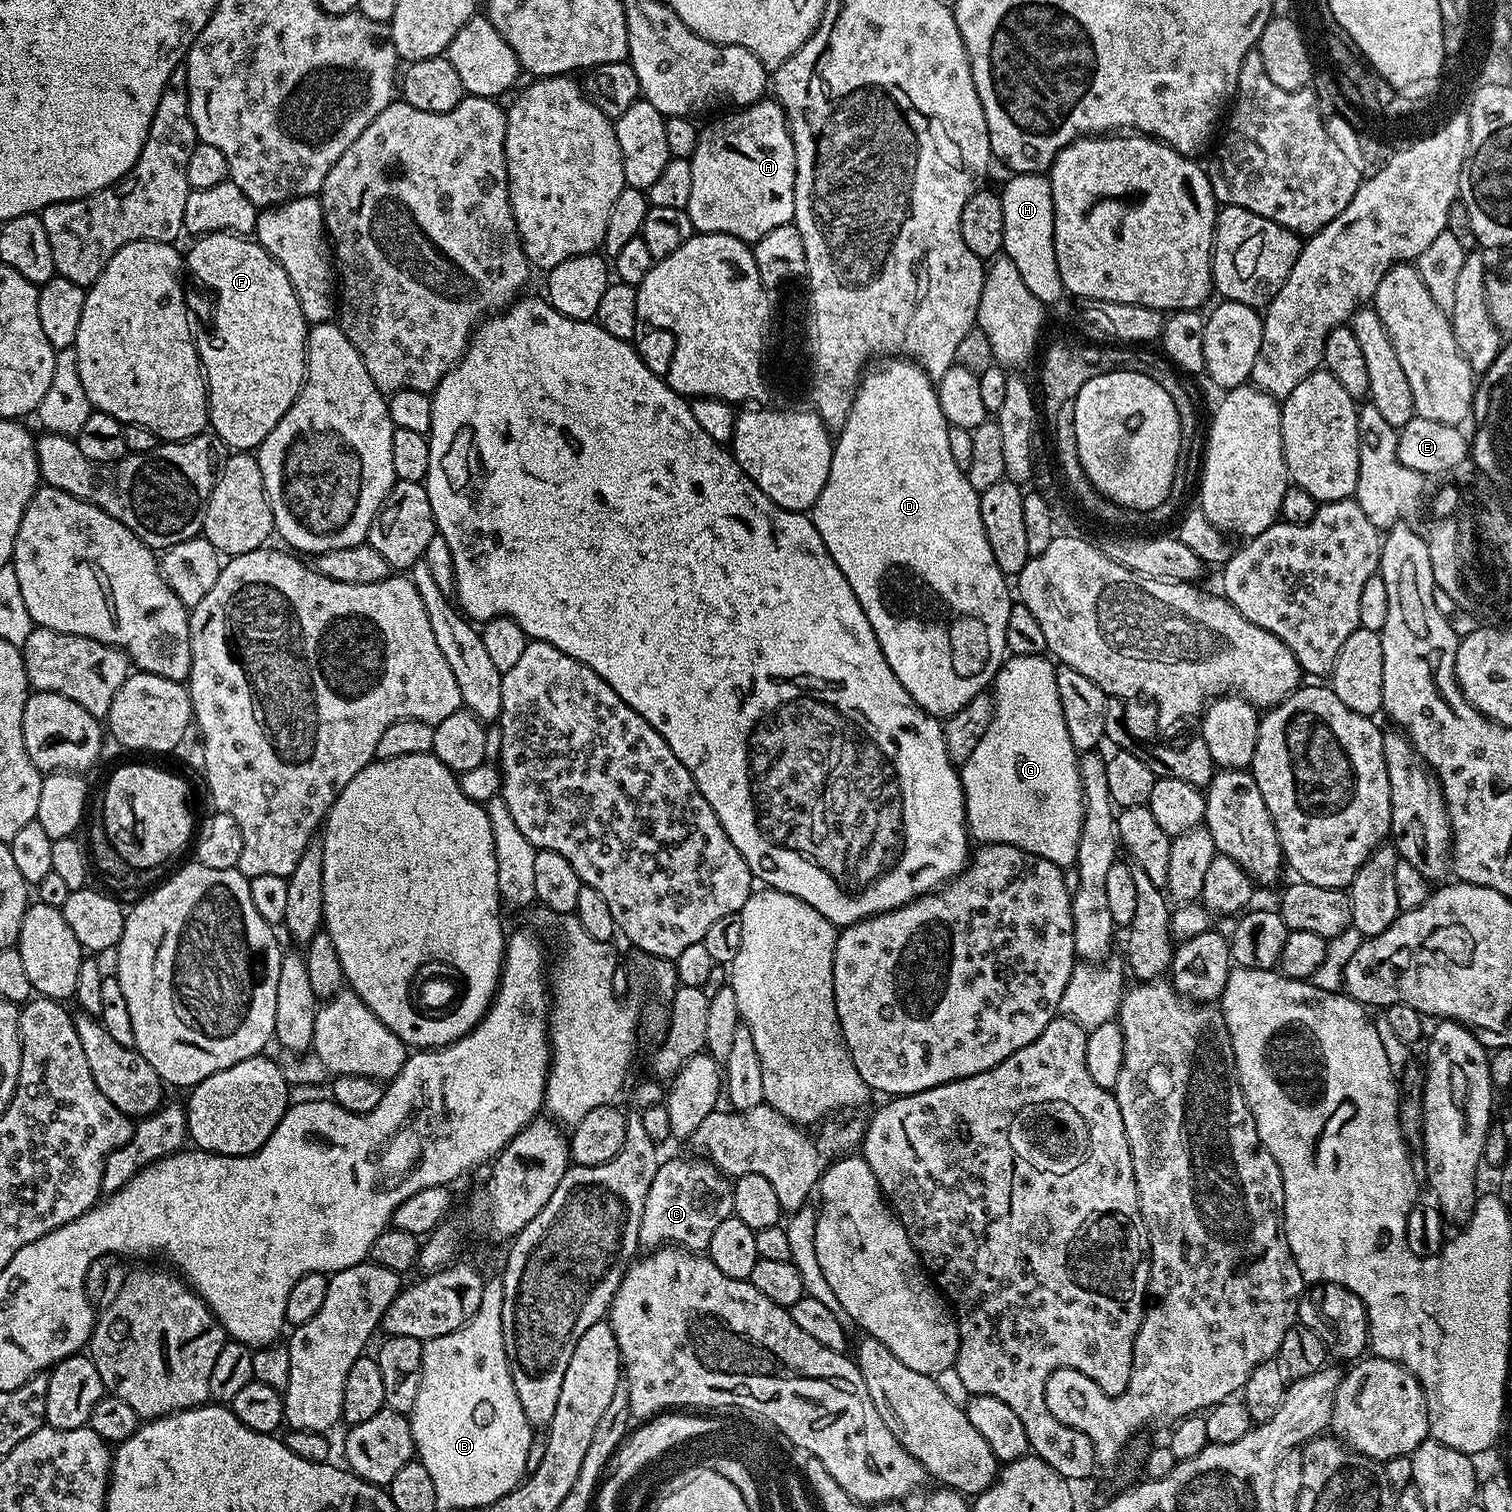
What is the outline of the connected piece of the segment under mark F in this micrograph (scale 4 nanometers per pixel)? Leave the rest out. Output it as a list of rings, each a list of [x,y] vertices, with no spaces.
[[[211,232],[208,236],[197,236],[191,241],[192,249],[186,252],[186,268],[190,273],[193,272],[210,291],[216,295],[216,317],[212,320],[212,333],[208,340],[200,340],[198,347],[200,349],[200,365],[204,367],[204,381],[208,384],[208,423],[211,431],[222,442],[227,444],[232,450],[256,450],[260,443],[278,426],[282,414],[290,410],[290,406],[296,401],[296,395],[300,393],[300,388],[304,385],[304,374],[306,371],[306,345],[308,342],[309,325],[302,314],[302,306],[298,306],[298,298],[294,294],[294,286],[290,286],[290,278],[286,278],[286,270],[266,254],[266,250],[255,239],[238,236],[231,232]]]

